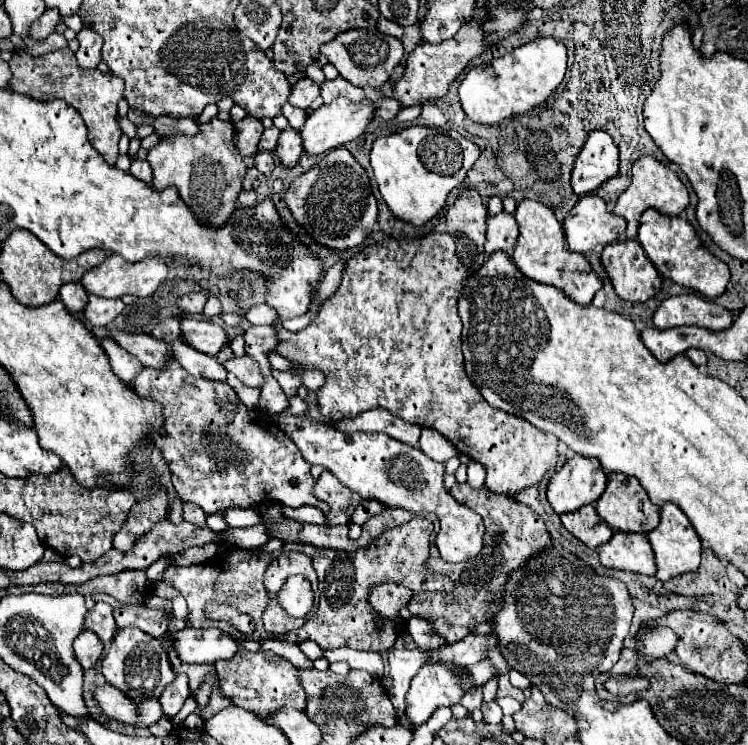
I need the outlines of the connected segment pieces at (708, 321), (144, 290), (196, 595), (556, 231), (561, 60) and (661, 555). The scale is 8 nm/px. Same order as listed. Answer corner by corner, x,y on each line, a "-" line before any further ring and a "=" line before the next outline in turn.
678,295
662,301
654,317
656,329
670,329
680,325
696,325
712,331
722,331
730,327
732,315
728,309
706,301
698,295
=
110,255
102,265
86,271
86,275
82,277
82,285
88,293
94,293
106,299
118,299
122,295
146,297
158,289
158,285
166,279
166,273
168,273
168,267
160,255
148,255
136,263
130,263
120,255
=
244,551
244,553
228,553
228,555
220,555
216,557
216,565
214,567
214,559
208,561
206,565
188,565
188,567
176,567
176,565
168,565
162,581
170,587
174,587
176,591
182,593
182,597
188,603
188,611
190,611
190,625
194,628
210,628
216,627
231,635
233,630
229,629
229,624
223,621
214,621
206,617
204,609
206,603
210,601
220,601
220,603
228,603
234,605
240,613
246,613
254,619
256,629
252,635
248,635
248,639
260,641
264,637
264,627
262,627
262,571
266,571
266,559
272,559
272,555
264,555
260,551
=
524,199
518,203
514,217
520,225
520,237
518,237
518,243
516,243
514,253
512,253
514,265
528,279
560,289
570,301
574,299
574,303
578,303
578,305
590,305
594,293
598,289
602,289
602,281
580,253
568,251
562,223
554,217
554,211
544,207
538,201
=
540,37
506,53
504,57
494,59
486,67
472,67
458,87
460,103
472,121
482,125
498,125
508,117
528,113
536,105
544,103
562,83
564,73
566,47
552,37
=
666,503
660,511
660,527
656,527
654,531
648,533
648,541
652,545
654,557
656,557
656,577
660,581
668,581
676,575
694,571
700,565
700,539
694,531
694,527
690,527
690,519
686,519
686,515
682,515
682,511
678,511
678,507
674,507
672,503

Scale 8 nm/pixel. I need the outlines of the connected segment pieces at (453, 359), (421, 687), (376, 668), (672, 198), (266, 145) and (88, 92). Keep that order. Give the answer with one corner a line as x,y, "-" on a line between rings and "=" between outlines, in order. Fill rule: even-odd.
466,189
446,211
446,221
426,237
414,241
386,239
384,243
364,247
346,261
336,293
322,301
316,317
306,329
290,333
282,329
278,321
274,323
280,341
276,353
306,371
324,373
326,381
316,391
316,399
320,413
326,419
352,417
376,407
388,409
408,423
440,431
460,453
482,463
488,475
484,485
492,493
516,495
518,491
540,483
542,477
556,467
558,439
540,431
522,417
490,407
464,371
458,295
462,295
466,279
484,263
486,217
486,205
478,191
=
488,659
472,665
472,669
468,669
466,673
452,673
446,667
440,667
440,665
424,665
416,673
416,677
410,681
410,689
406,693
406,717
414,727
420,727
422,723
426,723
432,717
432,713
438,707
442,707
442,705
450,707
450,705
458,703
468,687
472,687
472,685
482,687
488,679
492,679
496,675
498,675
498,671
490,665
=
330,649
324,651
324,657
332,661
346,661
352,669
368,671
374,677
384,675
384,659
380,653
368,653
368,651
356,651
356,649
=
646,155
646,157
640,157
632,165
632,183
618,197
616,207
614,207
614,215
626,219
626,223
628,223
626,239
636,239
638,237
638,225
640,225
638,219
644,211
656,209
656,211
662,211
666,217
678,217
686,209
686,205
688,205
688,189
678,179
678,175
670,167
666,167
664,163
660,163
654,157
=
276,127
264,129
264,135
262,135
260,143
258,143
258,149
260,151
274,151
276,143
278,143
278,137
280,137
280,129
276,129
=
68,47
46,53
46,55
38,55
38,57
32,57
26,51
14,51
10,59
10,69
12,69
12,83
10,83
12,91
32,97
36,101
46,101
52,97
64,99
70,107
74,107
82,115
88,127
88,139
92,147
104,157
108,165
116,163
118,139
122,135
118,127
116,105
120,99
124,99
124,83
118,75
102,73
98,69
80,69
74,53

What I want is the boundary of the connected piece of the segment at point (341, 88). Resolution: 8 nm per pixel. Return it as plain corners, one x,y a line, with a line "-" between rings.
338,77
338,79
334,79
334,81
326,81
326,83
320,87
320,91
322,91
324,103
332,103
336,97
346,97
346,99
350,99
352,103
360,103
360,101
364,99
364,91
358,89
358,87
354,87
352,83
348,83
348,81
342,79
342,77

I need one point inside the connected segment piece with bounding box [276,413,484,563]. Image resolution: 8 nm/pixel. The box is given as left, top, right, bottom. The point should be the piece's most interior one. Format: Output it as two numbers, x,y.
376,466

